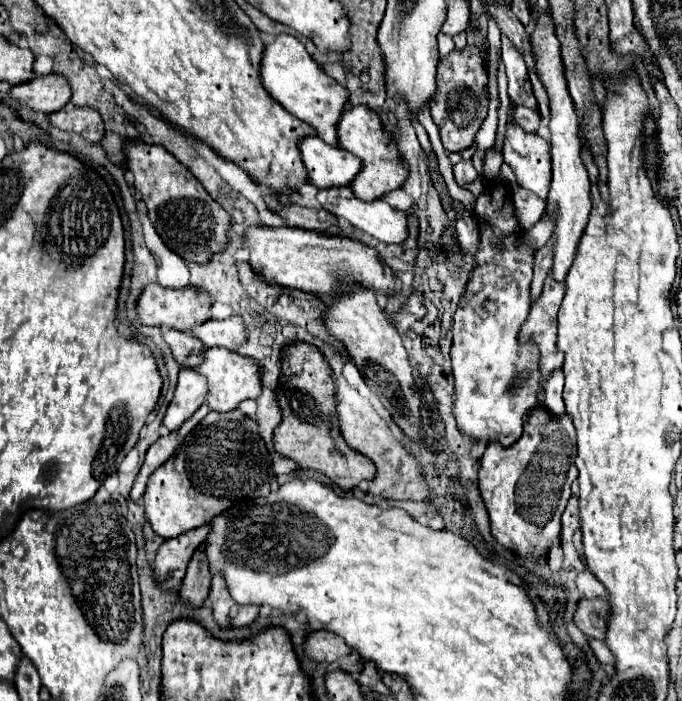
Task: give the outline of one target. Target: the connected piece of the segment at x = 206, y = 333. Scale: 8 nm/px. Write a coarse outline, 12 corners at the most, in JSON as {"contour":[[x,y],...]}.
{"contour":[[241,316],[191,330],[207,348],[237,350],[247,342]]}

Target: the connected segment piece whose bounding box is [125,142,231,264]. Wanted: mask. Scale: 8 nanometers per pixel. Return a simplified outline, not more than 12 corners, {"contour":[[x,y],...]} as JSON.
{"contour":[[127,144],[161,240],[205,264],[229,212],[165,148]]}

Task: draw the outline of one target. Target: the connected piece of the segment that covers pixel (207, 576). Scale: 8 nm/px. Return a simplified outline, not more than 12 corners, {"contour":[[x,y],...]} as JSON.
{"contour":[[201,544],[179,594],[199,606],[209,596],[211,570]]}

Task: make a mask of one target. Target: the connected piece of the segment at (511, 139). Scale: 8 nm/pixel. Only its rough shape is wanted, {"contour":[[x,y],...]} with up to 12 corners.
{"contour":[[507,122],[503,158],[517,182],[547,198],[549,144]]}

